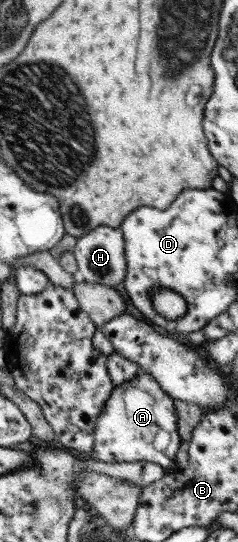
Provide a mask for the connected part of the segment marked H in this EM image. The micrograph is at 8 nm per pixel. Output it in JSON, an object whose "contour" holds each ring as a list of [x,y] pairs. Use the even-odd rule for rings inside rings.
{"contour":[[[93,228],[76,239],[71,253],[80,280],[109,287],[123,282],[126,265],[122,233],[118,228]]]}

